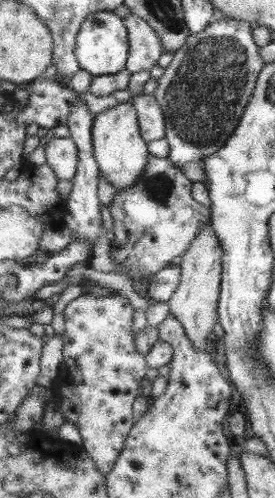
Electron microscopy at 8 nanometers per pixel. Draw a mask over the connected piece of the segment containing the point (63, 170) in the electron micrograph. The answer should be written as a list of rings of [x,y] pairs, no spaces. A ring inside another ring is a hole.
[[[54,137],[46,146],[48,165],[57,173],[59,180],[74,181],[78,171],[78,144],[71,137]]]

